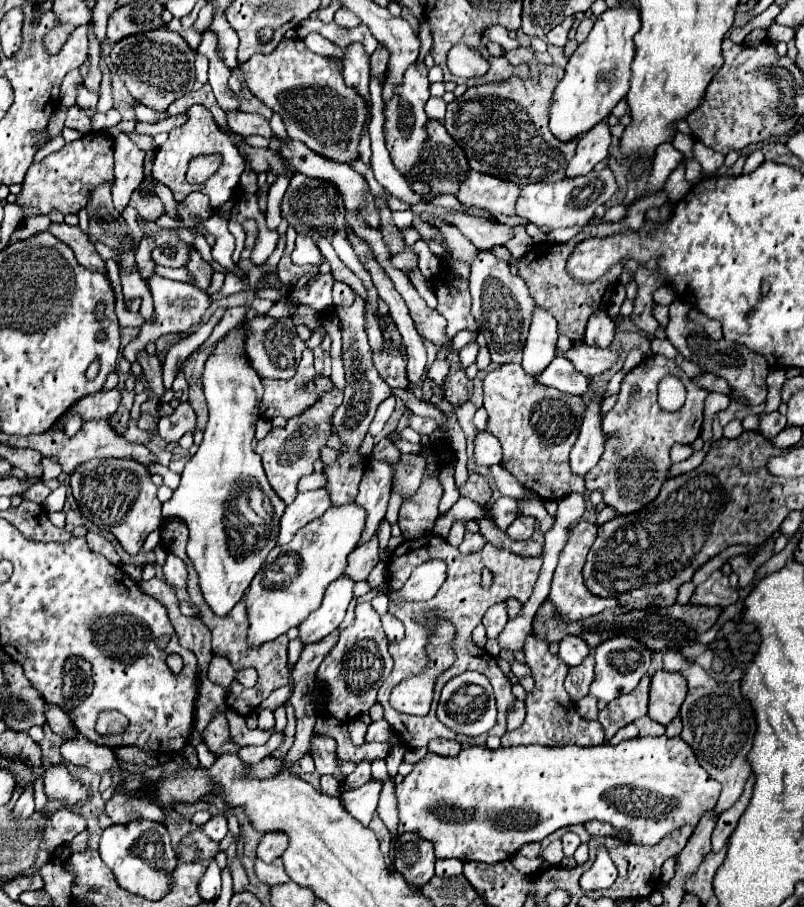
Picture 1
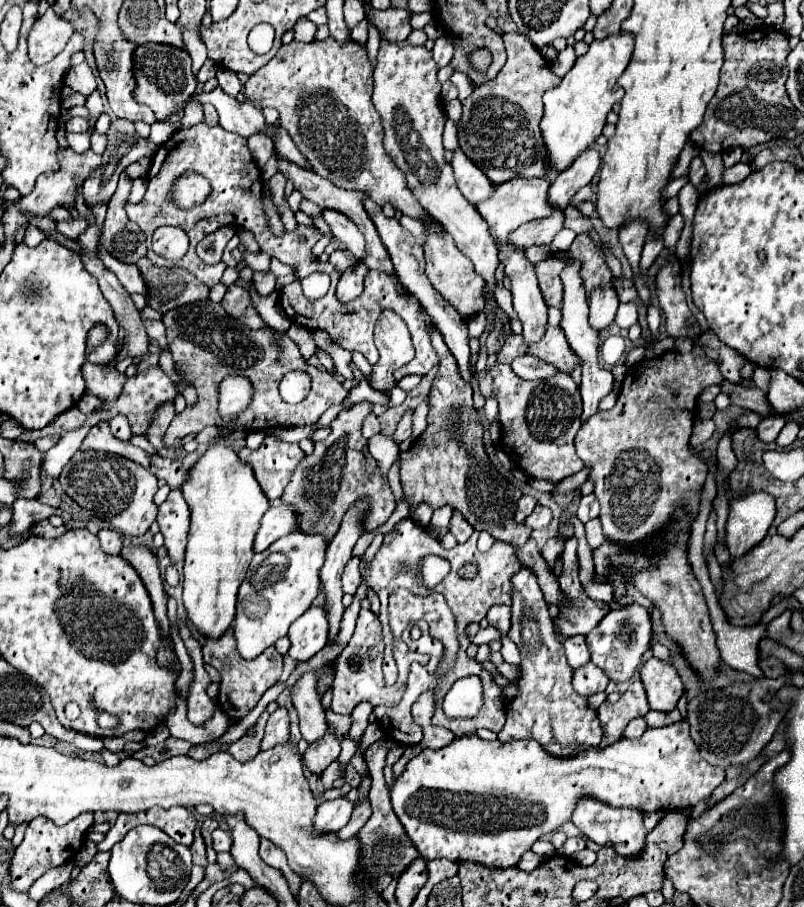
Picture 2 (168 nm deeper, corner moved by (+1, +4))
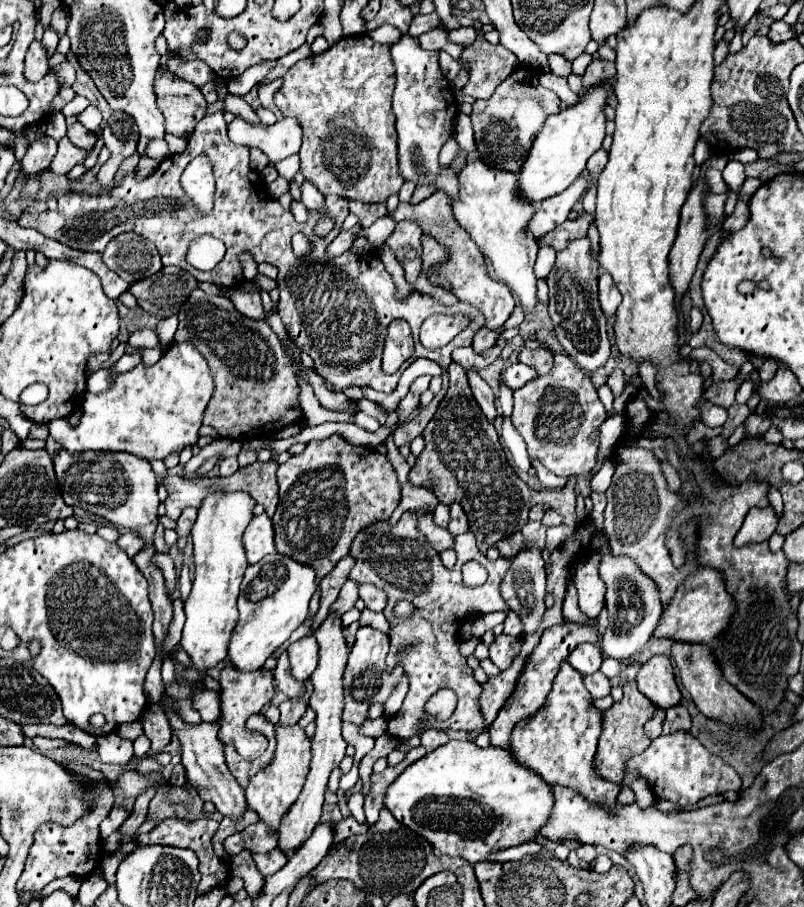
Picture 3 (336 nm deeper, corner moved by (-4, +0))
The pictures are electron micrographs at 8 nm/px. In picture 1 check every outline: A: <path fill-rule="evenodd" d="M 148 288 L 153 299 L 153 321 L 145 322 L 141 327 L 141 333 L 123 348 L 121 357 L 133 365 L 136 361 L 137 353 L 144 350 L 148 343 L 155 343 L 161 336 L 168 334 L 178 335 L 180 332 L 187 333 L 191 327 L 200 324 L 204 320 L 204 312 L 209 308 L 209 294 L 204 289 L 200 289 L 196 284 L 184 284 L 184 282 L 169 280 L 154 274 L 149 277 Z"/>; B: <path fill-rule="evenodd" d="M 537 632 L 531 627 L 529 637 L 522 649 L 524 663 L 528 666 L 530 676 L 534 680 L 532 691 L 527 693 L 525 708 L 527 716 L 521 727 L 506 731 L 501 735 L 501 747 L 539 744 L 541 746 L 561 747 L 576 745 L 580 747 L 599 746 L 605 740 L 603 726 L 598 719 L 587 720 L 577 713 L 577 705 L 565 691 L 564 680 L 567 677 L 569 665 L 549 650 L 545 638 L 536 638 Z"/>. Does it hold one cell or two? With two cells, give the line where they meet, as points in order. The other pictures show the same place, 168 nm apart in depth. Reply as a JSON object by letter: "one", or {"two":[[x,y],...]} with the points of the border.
{"A":"one","B":"one"}

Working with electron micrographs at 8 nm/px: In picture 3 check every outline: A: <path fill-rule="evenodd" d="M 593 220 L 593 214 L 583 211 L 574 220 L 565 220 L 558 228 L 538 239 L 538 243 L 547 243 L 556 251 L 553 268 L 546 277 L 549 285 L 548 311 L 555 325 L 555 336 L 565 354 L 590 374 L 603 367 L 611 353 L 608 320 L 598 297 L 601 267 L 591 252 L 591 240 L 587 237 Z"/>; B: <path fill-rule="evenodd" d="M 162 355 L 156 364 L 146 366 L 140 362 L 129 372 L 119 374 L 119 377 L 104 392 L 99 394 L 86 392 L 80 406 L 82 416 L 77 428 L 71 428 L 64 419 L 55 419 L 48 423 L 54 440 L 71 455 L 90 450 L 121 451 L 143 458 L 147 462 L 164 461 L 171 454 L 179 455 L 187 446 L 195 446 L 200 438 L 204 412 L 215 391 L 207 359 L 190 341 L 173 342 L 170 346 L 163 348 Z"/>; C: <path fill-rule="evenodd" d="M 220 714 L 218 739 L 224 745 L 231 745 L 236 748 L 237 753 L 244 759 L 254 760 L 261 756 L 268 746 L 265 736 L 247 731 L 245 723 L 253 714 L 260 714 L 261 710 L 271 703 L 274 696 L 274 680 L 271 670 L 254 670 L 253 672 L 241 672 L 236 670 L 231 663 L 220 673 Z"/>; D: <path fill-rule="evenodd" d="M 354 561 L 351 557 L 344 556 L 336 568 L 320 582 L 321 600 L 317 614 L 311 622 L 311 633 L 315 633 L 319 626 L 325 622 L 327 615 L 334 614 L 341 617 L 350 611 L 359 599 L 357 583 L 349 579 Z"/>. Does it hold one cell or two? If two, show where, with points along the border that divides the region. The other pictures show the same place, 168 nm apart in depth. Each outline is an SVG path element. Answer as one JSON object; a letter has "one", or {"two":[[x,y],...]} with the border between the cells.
{"A":{"two":[[586,236],[574,237],[556,251]]},"B":"one","C":"one","D":{"two":[[348,578],[328,607],[331,613]]}}

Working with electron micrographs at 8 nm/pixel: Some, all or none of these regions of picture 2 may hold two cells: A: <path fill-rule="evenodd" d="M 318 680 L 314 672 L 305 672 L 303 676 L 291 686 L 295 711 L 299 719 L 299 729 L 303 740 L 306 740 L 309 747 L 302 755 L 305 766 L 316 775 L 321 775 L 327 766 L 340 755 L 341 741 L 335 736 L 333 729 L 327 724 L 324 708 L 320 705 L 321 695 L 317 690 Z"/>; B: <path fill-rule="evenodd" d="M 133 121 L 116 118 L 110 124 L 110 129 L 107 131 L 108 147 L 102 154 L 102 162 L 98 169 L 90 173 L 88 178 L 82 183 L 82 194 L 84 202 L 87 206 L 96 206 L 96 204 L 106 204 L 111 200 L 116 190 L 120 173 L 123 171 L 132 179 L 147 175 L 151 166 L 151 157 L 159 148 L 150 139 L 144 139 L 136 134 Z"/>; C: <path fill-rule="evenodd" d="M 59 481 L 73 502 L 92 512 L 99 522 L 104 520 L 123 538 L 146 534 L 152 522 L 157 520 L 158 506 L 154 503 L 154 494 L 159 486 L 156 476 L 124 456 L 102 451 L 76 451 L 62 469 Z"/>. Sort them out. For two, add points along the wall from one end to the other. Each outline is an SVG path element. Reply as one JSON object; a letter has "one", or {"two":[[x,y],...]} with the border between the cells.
{"A":{"two":[[329,725],[318,741],[308,744]]},"B":{"two":[[150,157],[144,155],[130,163],[124,170]]},"C":"one"}

